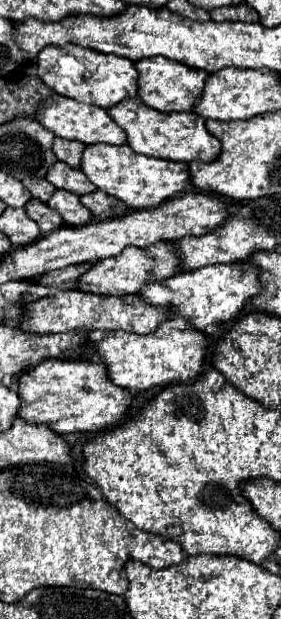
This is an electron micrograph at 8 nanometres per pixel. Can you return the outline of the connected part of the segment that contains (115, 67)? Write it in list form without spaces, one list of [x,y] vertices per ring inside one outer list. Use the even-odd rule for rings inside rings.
[[[50,44],[38,54],[38,76],[54,92],[74,98],[78,102],[96,104],[100,108],[112,108],[126,98],[138,96],[138,70],[134,68],[134,62],[104,52],[92,52],[90,62],[86,60],[86,56],[88,50],[78,48],[76,44],[68,44],[66,48]]]

